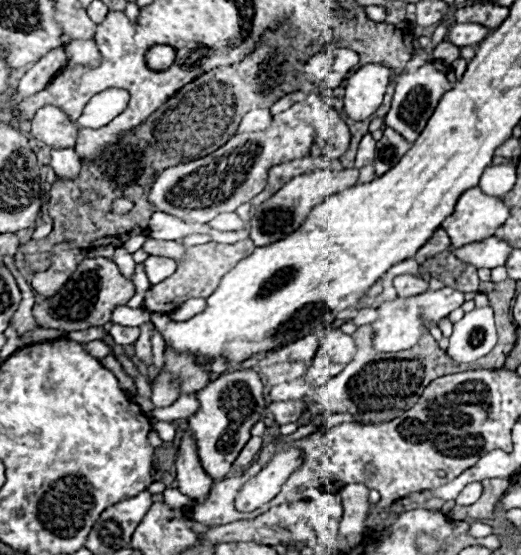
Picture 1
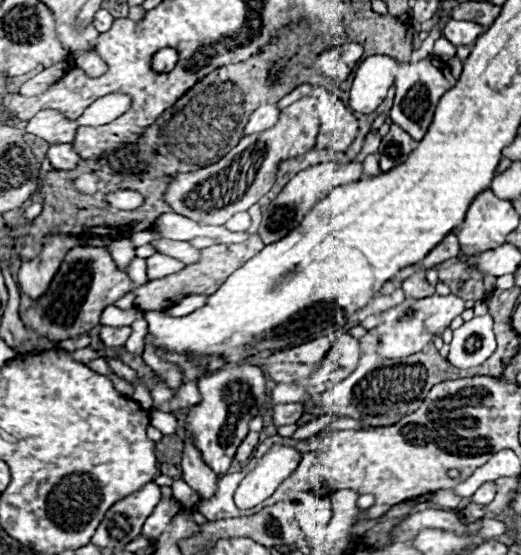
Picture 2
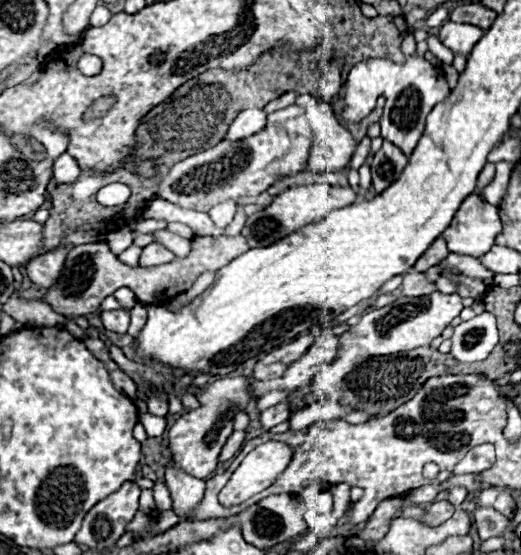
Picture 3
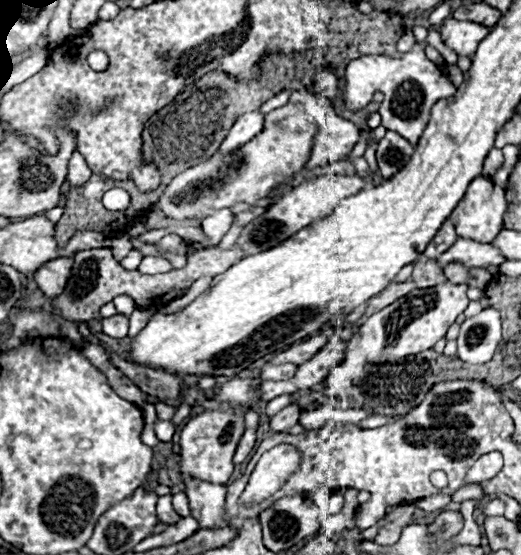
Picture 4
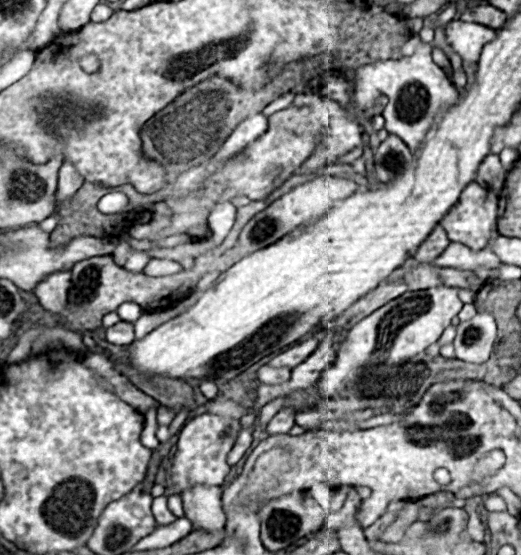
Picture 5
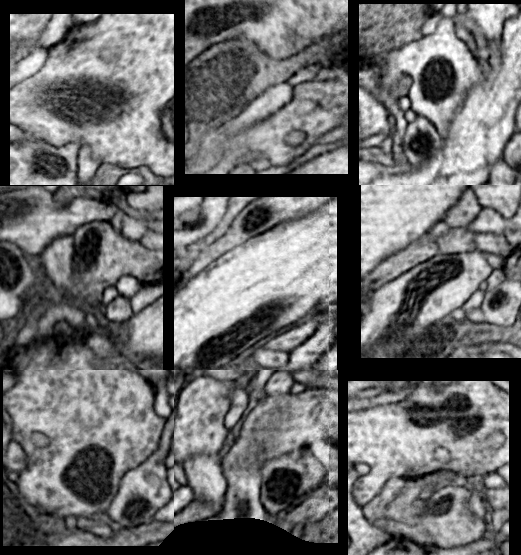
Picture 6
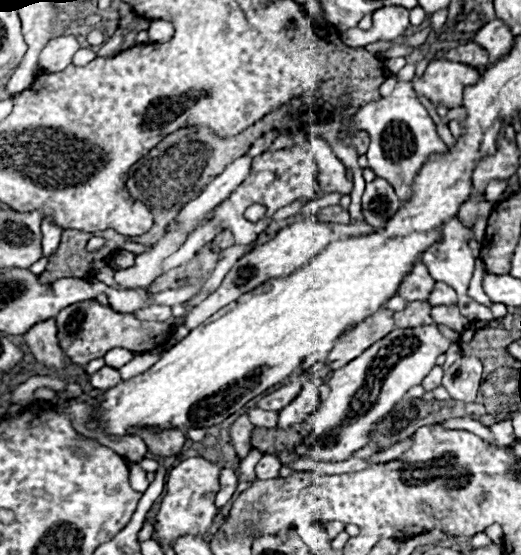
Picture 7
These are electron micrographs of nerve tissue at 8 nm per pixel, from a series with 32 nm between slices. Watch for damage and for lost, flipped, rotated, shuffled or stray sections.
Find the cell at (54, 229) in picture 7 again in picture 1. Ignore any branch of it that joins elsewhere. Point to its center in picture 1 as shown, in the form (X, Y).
(66, 164)

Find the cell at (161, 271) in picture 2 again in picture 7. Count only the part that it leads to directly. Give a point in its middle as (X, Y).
(154, 313)

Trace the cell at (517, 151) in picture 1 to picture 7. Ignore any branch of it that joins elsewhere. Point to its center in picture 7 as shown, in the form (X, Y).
(505, 163)

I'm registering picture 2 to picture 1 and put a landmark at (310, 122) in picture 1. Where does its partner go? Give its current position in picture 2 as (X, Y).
(318, 114)

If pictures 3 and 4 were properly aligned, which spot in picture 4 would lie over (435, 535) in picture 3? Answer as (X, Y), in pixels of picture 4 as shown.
(445, 545)

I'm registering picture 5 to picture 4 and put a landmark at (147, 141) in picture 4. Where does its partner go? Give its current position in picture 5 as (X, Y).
(145, 142)

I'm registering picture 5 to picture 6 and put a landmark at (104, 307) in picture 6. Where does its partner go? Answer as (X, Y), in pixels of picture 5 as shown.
(103, 331)

